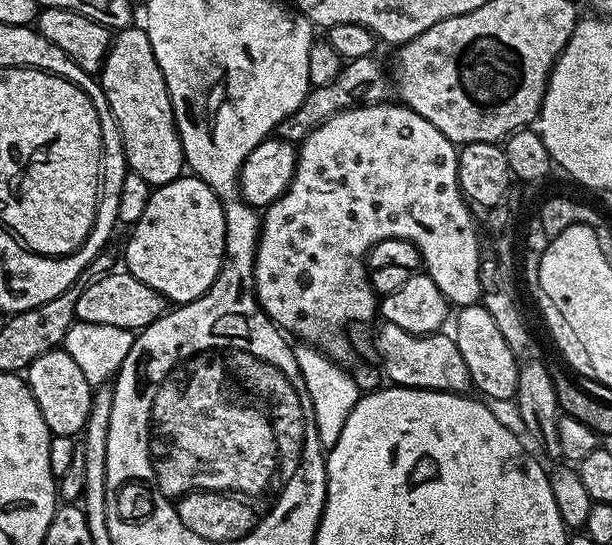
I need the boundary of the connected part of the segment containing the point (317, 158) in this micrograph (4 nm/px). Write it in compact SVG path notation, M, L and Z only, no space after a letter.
M359 103L352 109L345 109L320 123L316 131L312 131L297 146L298 162L292 175L292 183L279 197L267 205L260 217L260 228L256 242L256 255L252 266L252 286L254 296L258 299L258 308L273 321L277 328L287 334L295 333L298 339L311 345L317 345L323 353L333 357L339 363L346 363L350 357L350 341L346 338L345 325L354 325L357 321L370 321L376 317L376 294L370 288L366 255L372 246L384 239L408 239L422 252L424 271L440 287L451 306L477 305L482 296L480 287L480 267L484 250L478 242L478 225L474 222L471 206L462 195L458 186L458 149L454 142L447 139L443 133L436 131L428 119L416 115L401 103Z

